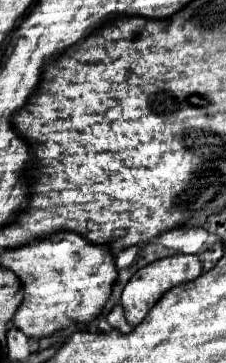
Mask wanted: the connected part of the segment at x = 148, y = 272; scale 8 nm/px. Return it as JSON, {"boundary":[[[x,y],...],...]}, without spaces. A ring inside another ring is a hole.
{"boundary":[[[172,255],[166,259],[158,259],[150,265],[146,265],[144,269],[138,269],[134,273],[134,277],[126,283],[124,291],[122,291],[122,307],[124,307],[124,315],[126,321],[136,327],[144,321],[144,317],[148,315],[148,311],[156,305],[156,301],[172,287],[180,285],[180,283],[188,283],[192,279],[196,279],[202,273],[202,263],[198,259],[198,255]]]}

